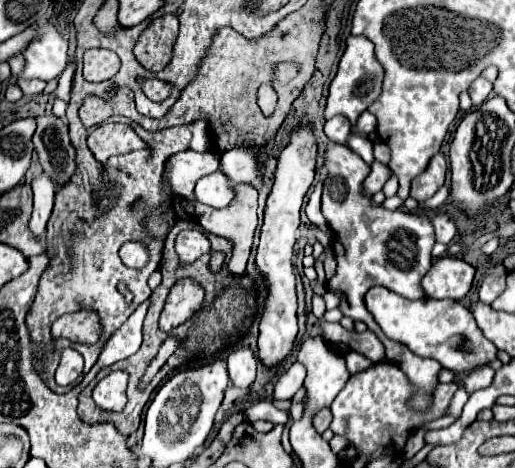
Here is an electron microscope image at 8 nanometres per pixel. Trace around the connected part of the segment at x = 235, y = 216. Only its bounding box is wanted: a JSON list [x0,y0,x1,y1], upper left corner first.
[192,183,258,275]

